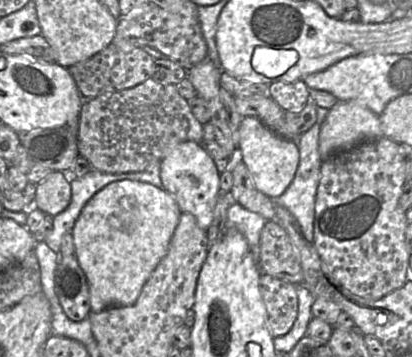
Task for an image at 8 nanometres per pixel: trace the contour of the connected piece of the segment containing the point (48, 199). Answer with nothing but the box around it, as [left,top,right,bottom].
[34,170,72,216]

